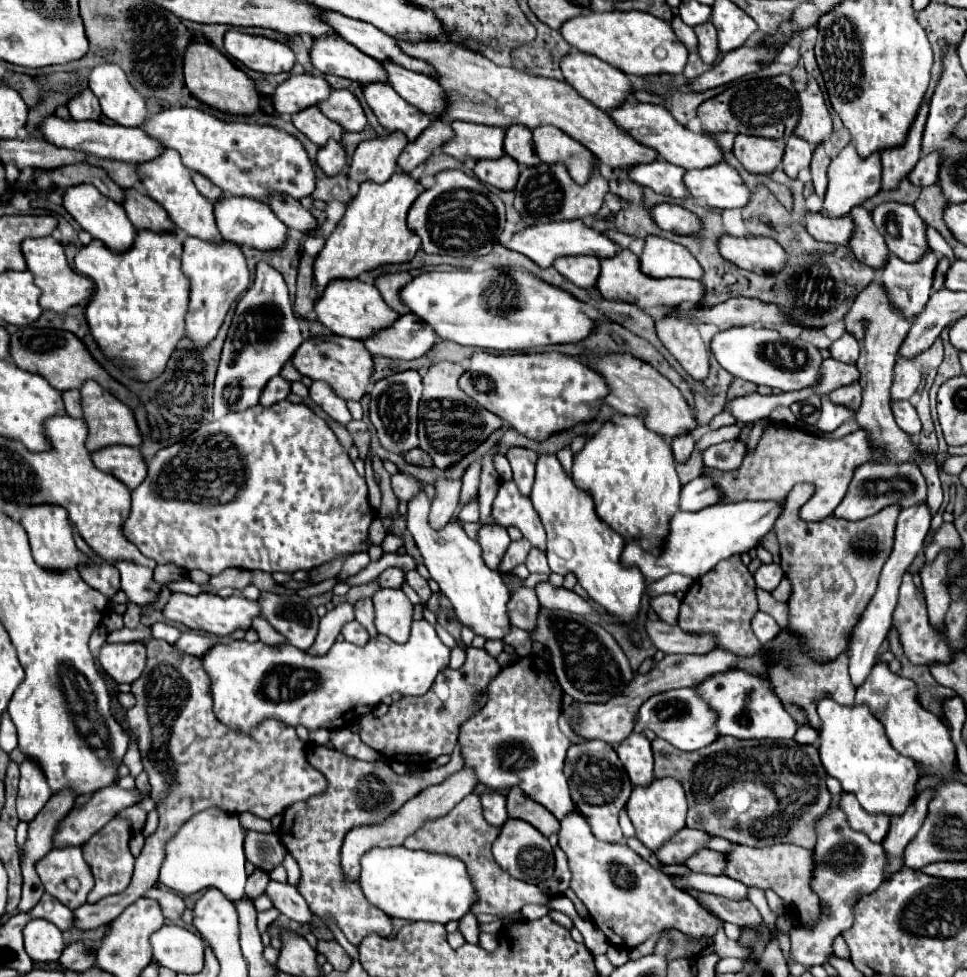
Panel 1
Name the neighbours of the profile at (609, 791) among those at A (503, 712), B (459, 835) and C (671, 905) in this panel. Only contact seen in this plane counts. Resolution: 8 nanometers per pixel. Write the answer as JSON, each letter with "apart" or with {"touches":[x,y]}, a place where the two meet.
{"A":{"touches":[567,780]},"B":"apart","C":{"touches":[592,832]}}

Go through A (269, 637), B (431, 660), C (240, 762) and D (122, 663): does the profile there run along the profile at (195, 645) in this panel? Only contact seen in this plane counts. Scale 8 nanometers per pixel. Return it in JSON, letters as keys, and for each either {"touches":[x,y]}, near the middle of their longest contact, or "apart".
{"A":"apart","B":{"touches":[209,650]},"C":{"touches":[187,652]},"D":"apart"}

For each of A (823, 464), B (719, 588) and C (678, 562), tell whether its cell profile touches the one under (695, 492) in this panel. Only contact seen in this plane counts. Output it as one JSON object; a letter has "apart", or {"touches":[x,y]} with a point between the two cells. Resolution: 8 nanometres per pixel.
{"A":{"touches":[715,485]},"B":"apart","C":{"touches":[699,509]}}

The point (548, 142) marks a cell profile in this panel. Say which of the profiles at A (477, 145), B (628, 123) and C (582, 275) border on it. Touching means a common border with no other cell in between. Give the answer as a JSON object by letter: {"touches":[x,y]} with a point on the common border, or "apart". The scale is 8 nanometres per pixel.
{"A":"apart","B":"apart","C":"apart"}

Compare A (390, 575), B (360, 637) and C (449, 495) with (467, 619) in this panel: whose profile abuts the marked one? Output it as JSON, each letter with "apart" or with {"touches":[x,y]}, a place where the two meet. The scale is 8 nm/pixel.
{"A":"apart","B":"apart","C":{"touches":[428,521]}}

